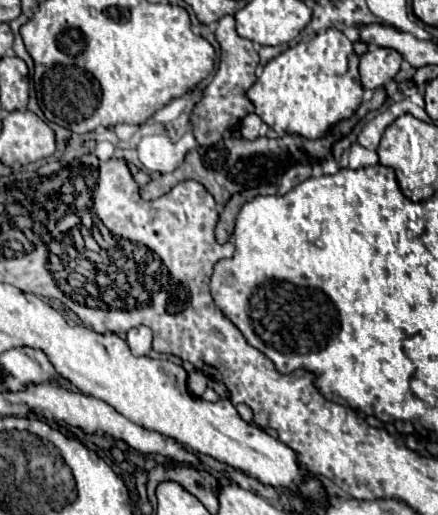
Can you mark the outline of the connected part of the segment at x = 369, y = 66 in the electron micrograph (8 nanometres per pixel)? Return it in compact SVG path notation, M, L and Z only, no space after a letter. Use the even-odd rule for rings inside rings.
M370 47L360 57L360 81L364 89L384 87L400 71L402 57L394 49Z

